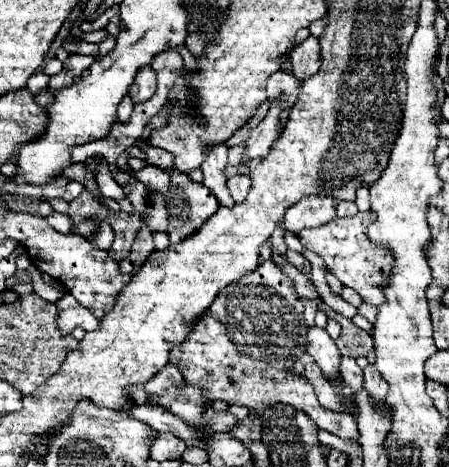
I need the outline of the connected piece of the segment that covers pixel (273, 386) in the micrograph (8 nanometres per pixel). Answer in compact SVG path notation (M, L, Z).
M264 261L256 271L246 275L246 279L238 279L228 289L220 291L216 303L212 303L210 309L200 317L200 321L190 329L186 341L182 341L178 347L170 351L170 363L180 369L186 383L202 387L202 391L210 395L210 401L222 399L228 405L246 407L250 417L260 419L268 407L292 405L294 409L304 411L320 429L330 431L342 439L356 441L360 435L354 417L350 413L330 411L322 407L306 375L298 375L292 369L294 361L306 353L306 333L308 325L304 321L304 307L294 291L292 281L282 273L282 269L276 263Z

